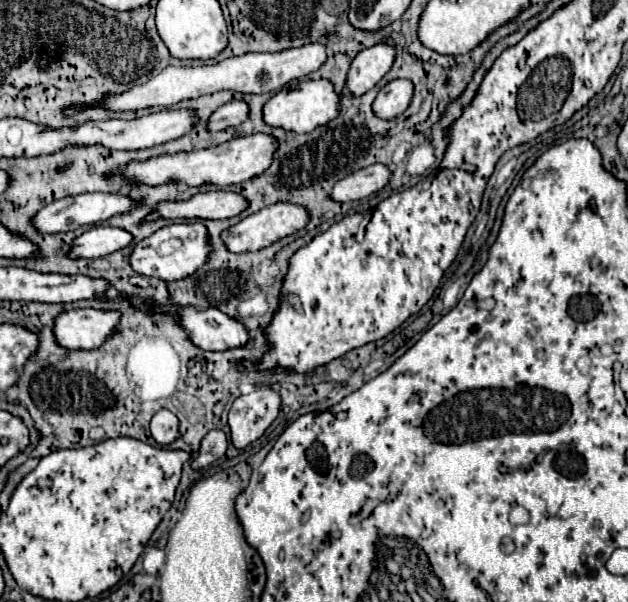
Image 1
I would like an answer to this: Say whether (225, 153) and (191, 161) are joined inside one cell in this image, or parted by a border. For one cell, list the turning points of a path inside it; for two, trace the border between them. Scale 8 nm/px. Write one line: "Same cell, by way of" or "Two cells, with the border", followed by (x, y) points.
Same cell, by way of (209, 158)

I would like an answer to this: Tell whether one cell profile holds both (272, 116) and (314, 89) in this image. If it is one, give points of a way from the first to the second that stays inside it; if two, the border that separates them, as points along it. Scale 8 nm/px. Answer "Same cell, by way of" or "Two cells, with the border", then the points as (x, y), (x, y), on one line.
Same cell, by way of (294, 103)

